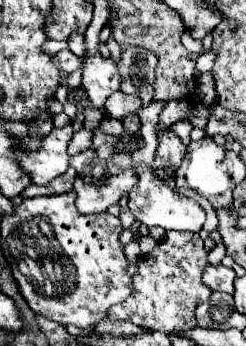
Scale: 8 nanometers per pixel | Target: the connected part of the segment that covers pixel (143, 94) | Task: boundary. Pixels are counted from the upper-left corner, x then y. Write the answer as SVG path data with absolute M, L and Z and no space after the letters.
M127 47L121 51L121 61L117 63L121 75L121 91L137 95L147 107L153 99L153 71L157 67L157 57L149 49Z

